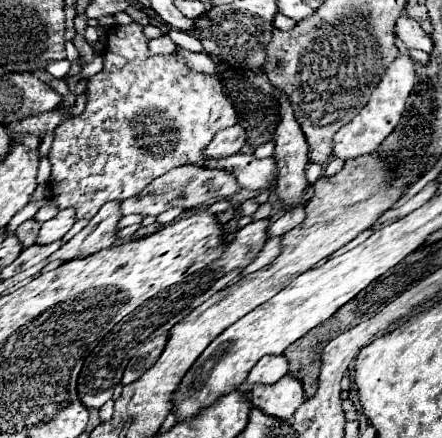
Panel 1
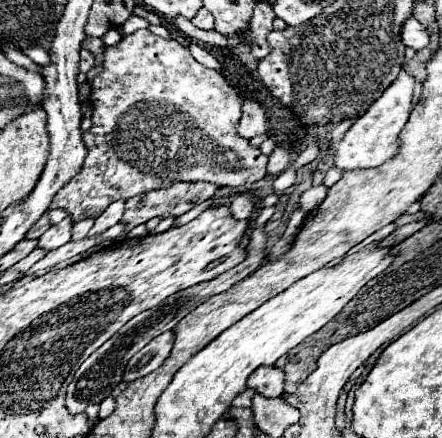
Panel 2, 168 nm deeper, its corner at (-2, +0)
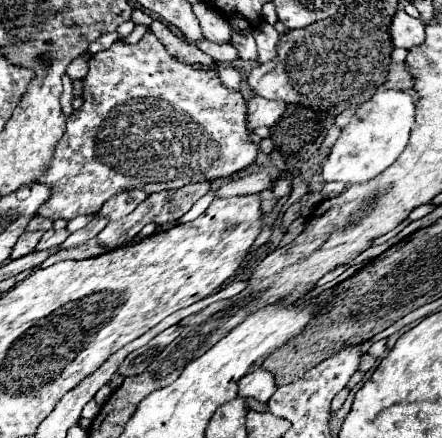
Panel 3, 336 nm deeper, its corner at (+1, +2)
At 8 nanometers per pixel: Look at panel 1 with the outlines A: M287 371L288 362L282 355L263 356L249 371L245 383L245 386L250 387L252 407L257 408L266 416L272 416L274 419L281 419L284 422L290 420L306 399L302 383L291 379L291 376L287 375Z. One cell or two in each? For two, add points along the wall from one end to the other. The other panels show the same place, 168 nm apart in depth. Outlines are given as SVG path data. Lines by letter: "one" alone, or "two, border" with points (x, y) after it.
A: two, border (286, 375), (283, 375), (273, 383), (257, 383), (249, 386)

